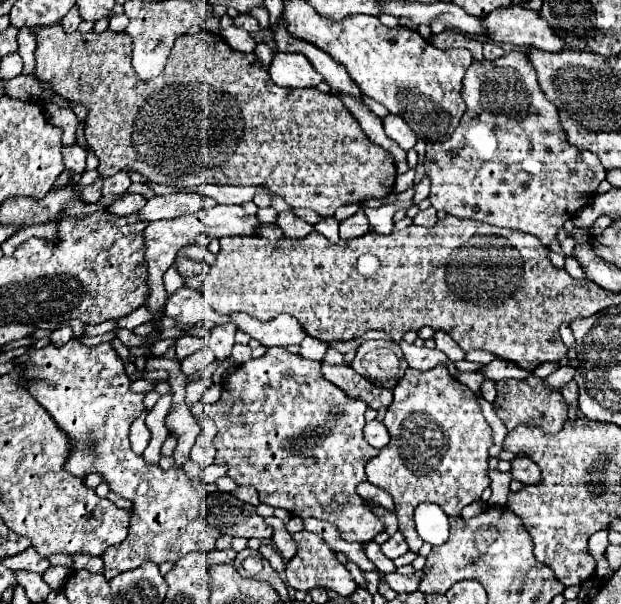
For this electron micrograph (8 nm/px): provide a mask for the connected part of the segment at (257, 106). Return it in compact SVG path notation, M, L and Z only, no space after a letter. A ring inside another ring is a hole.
M52 24L52 26L40 28L36 32L36 52L34 52L34 56L36 56L36 74L38 74L40 80L48 82L66 100L74 100L74 102L80 102L80 104L90 108L84 134L86 134L88 144L96 150L96 156L100 160L98 172L104 178L128 168L128 170L134 170L134 172L146 176L150 182L162 184L162 186L184 186L184 188L200 186L200 184L264 186L270 192L284 198L292 208L310 208L310 210L316 210L322 216L332 216L336 212L336 208L340 208L344 204L364 202L364 200L370 200L370 198L386 198L394 188L394 180L396 180L394 158L382 146L372 144L368 140L368 136L364 136L356 118L346 110L346 106L342 104L342 100L338 96L322 93L317 88L290 89L276 86L272 82L268 70L258 64L254 54L242 54L238 50L232 50L218 34L212 34L208 30L200 30L198 34L180 36L176 40L174 48L172 48L172 54L168 56L168 62L166 62L162 74L158 78L152 78L152 80L140 80L134 74L134 68L130 64L130 60L132 60L132 40L126 32L104 30L100 34L96 34L96 32L66 34L60 24Z

